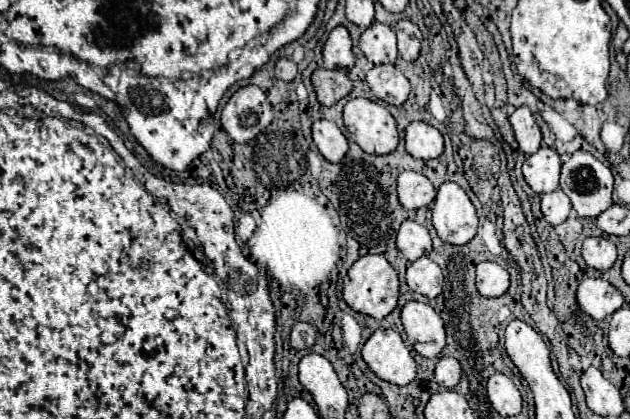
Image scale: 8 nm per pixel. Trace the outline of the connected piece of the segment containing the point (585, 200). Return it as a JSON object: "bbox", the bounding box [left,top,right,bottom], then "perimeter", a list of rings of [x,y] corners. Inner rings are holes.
{"bbox":[560,151,614,219],"perimeter":[[[588,151],[572,153],[560,171],[560,189],[570,197],[574,211],[586,219],[598,217],[602,211],[606,211],[612,205],[612,183],[614,183],[614,177],[610,167],[600,163]]]}

